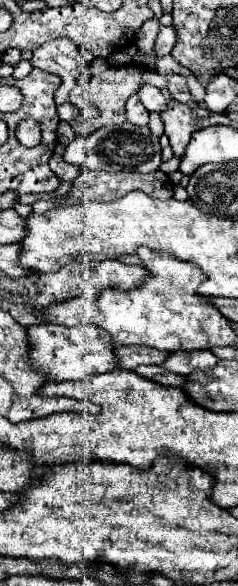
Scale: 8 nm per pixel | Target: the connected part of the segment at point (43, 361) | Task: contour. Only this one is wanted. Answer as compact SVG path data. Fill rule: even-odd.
M40 323L34 327L28 327L30 345L32 345L32 365L46 373L52 381L74 381L74 379L86 379L100 373L110 373L118 369L118 361L112 347L112 335L108 335L104 329L88 323L78 327L66 327L66 325L54 325L54 323Z

